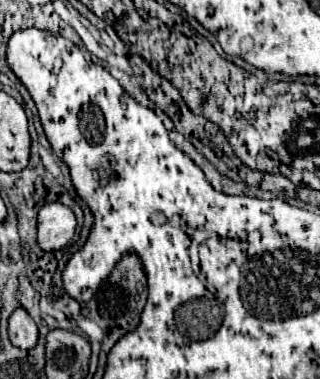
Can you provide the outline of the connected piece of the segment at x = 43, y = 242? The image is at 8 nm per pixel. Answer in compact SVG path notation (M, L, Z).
M47 203L39 209L37 243L43 251L57 251L69 243L77 227L75 215L61 203Z

